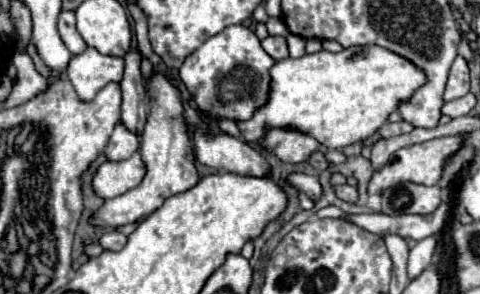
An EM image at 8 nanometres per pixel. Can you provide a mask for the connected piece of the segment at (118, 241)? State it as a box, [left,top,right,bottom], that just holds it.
[100,230,126,252]

